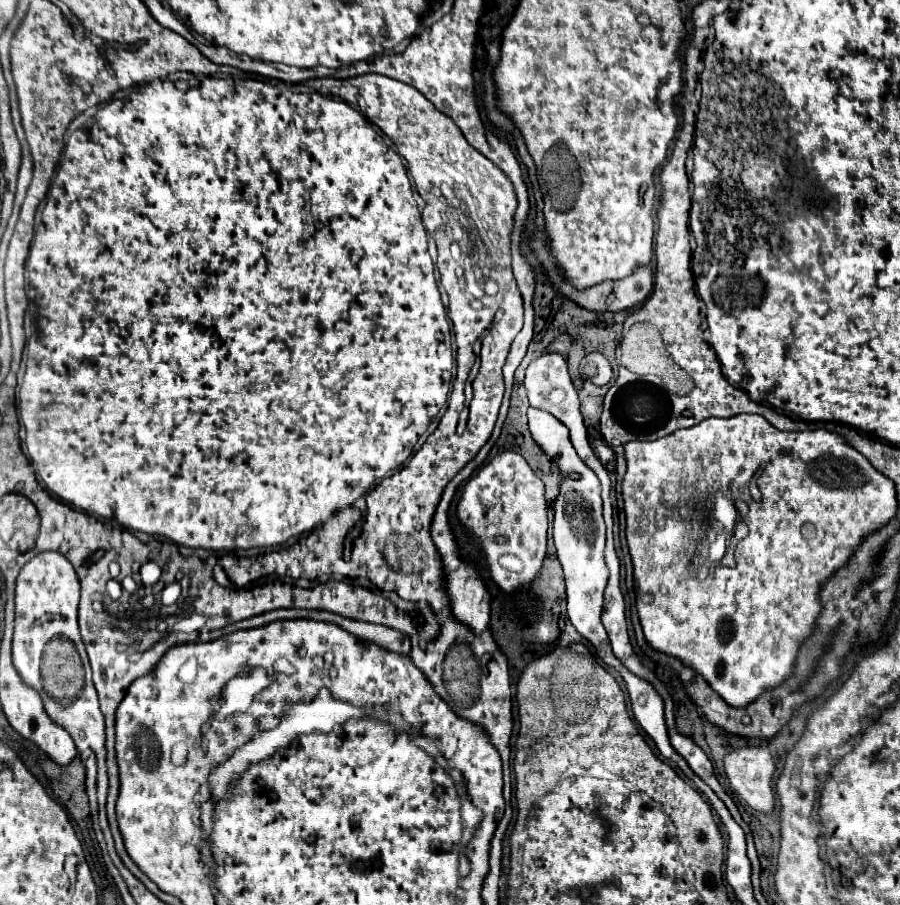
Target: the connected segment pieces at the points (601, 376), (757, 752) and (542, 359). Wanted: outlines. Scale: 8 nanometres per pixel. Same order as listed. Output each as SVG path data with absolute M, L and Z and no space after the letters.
M588 353L580 363L580 377L590 379L594 385L606 385L612 379L612 367L602 353Z
M746 745L730 751L724 757L724 771L730 787L752 807L762 813L774 809L772 773L774 761L768 749L760 745Z
M544 353L540 355L538 359L534 359L528 369L526 369L526 379L524 379L524 387L528 391L528 399L530 399L530 405L536 407L536 409L542 409L542 411L548 411L552 413L556 419L560 419L568 429L570 429L570 441L572 445L576 447L580 459L598 475L600 483L602 483L602 499L604 499L604 521L606 521L606 527L608 527L608 551L614 553L614 539L612 539L612 507L610 507L610 479L608 479L608 471L604 469L604 465L598 461L598 457L594 455L592 447L588 445L588 433L586 433L586 427L584 427L584 421L582 421L582 415L580 415L580 403L578 403L578 393L572 385L572 379L568 375L568 367L566 367L566 361L562 359L562 355L558 353Z

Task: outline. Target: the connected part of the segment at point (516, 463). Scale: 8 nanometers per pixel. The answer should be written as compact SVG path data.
M502 451L486 463L462 489L458 519L474 533L478 545L482 545L490 577L504 593L530 585L546 557L548 519L544 483L534 475L522 455Z

